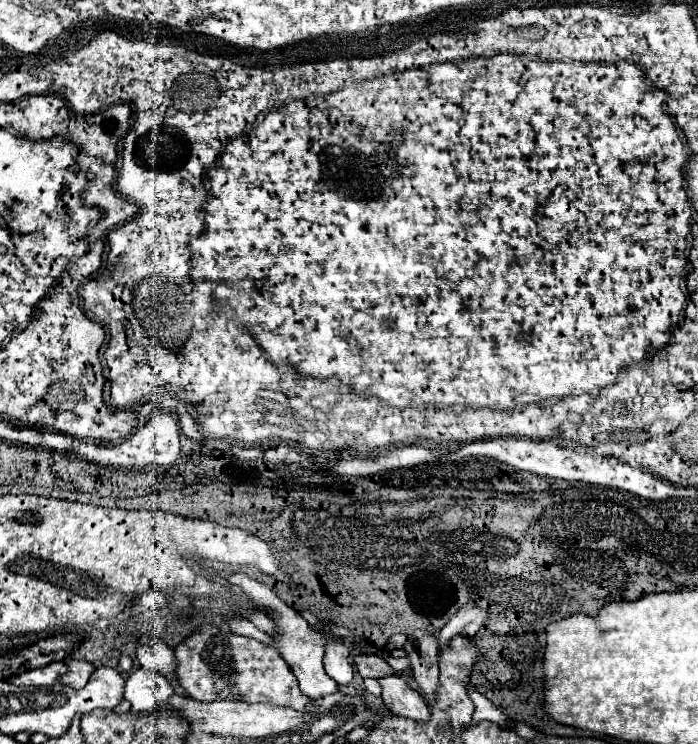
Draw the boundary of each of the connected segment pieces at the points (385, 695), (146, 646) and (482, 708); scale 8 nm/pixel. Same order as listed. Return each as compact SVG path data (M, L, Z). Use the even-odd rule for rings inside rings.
M380 677L378 683L382 685L382 699L394 715L414 721L430 721L430 709L420 693L410 689L400 677Z
M158 637L146 639L138 649L136 649L136 659L145 669L154 669L158 673L164 673L166 677L176 679L176 659L174 651Z
M470 691L470 699L474 701L474 705L476 705L476 711L474 711L474 717L472 717L472 725L476 725L476 723L480 723L480 721L492 721L492 723L496 723L496 725L500 725L500 727L506 727L506 715L498 709L498 707L494 707L482 693L478 693L478 691Z

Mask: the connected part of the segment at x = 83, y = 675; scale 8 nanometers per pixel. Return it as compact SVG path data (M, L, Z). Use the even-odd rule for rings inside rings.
M68 659L66 665L68 665L68 673L64 673L64 677L60 677L58 683L74 689L82 689L88 683L88 677L92 675L92 671L96 669L92 663L78 661L78 659Z

